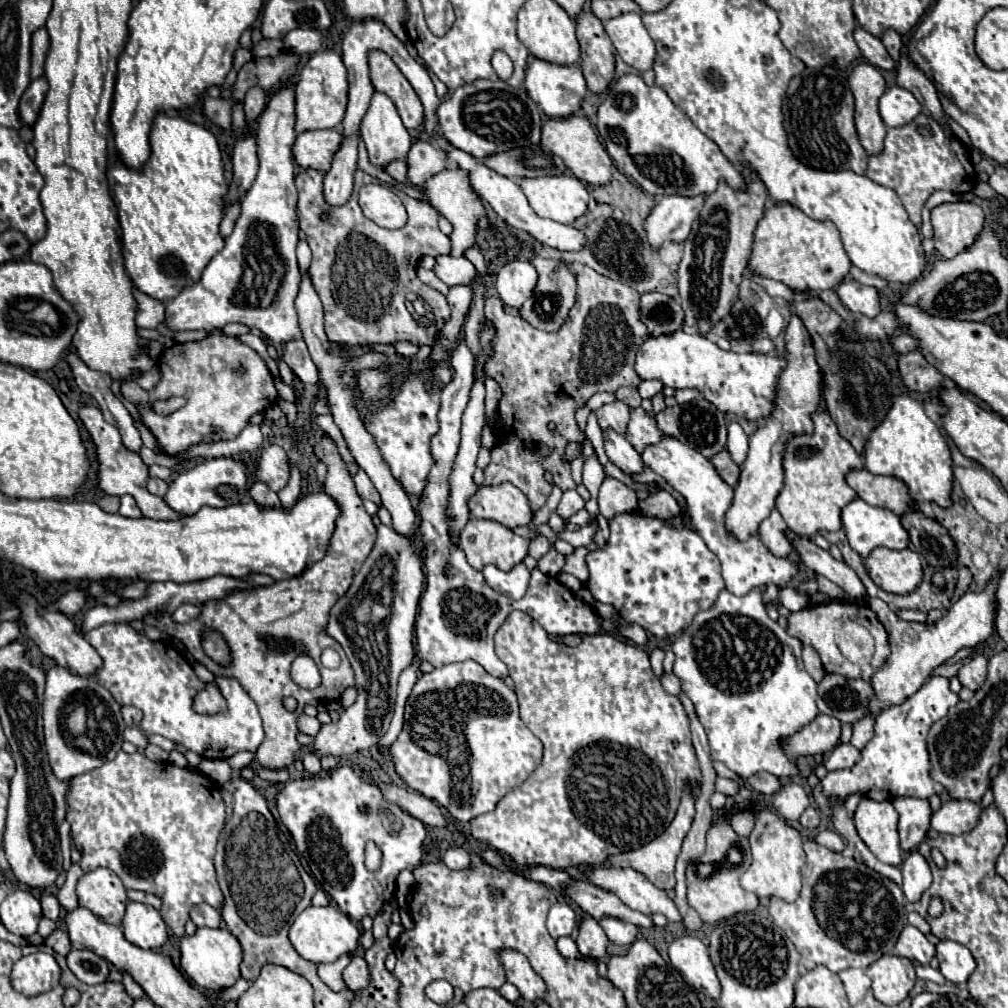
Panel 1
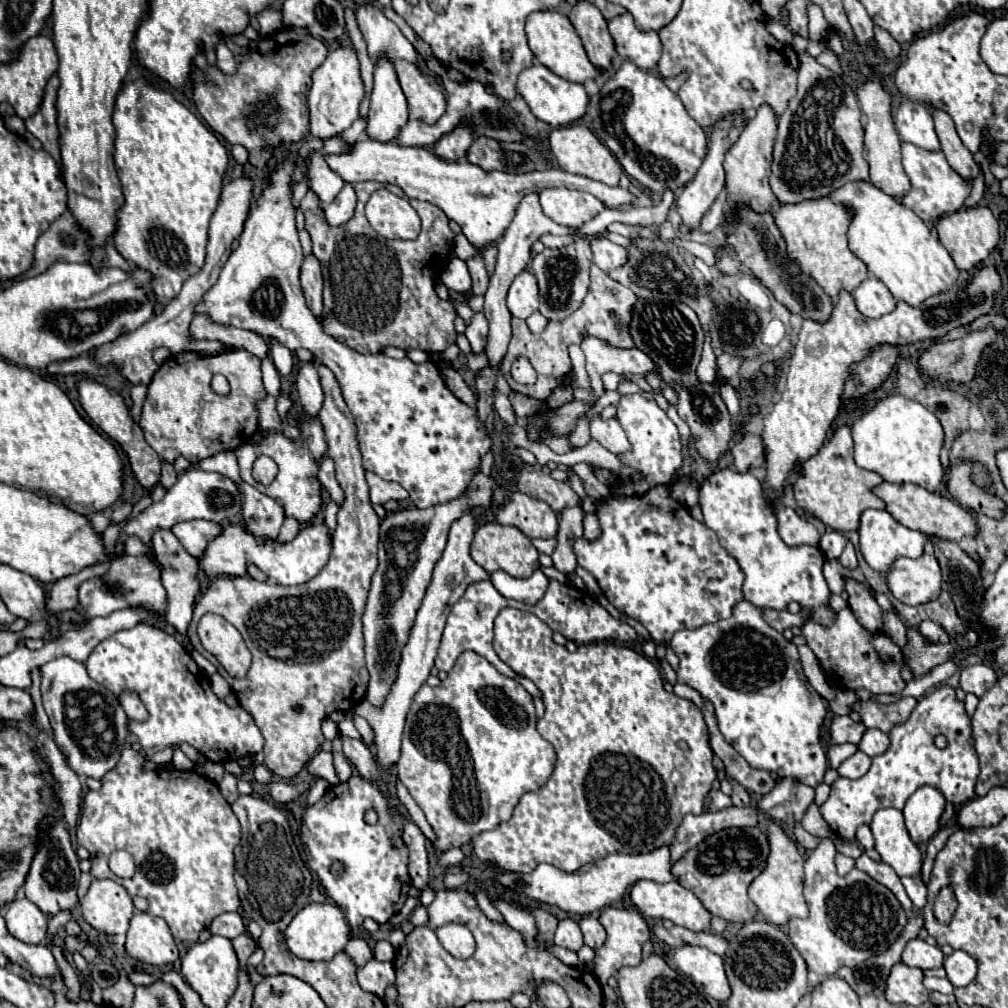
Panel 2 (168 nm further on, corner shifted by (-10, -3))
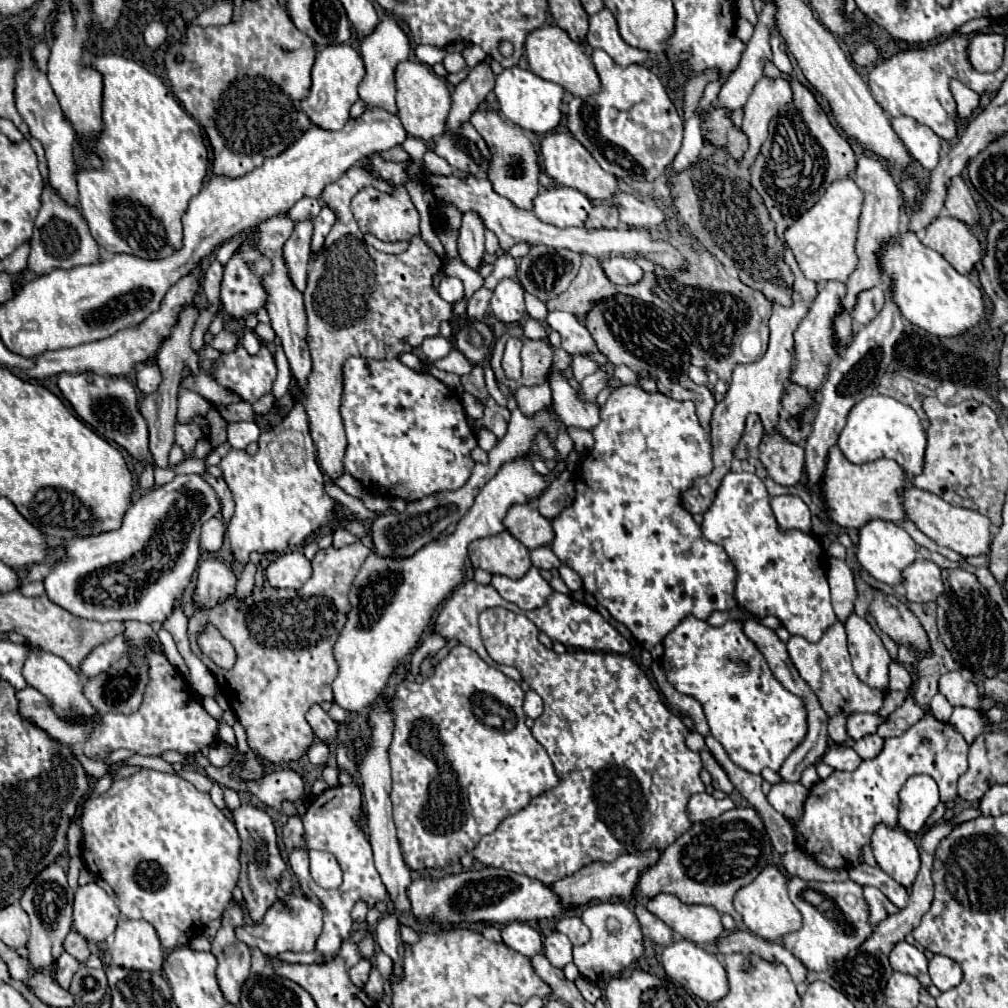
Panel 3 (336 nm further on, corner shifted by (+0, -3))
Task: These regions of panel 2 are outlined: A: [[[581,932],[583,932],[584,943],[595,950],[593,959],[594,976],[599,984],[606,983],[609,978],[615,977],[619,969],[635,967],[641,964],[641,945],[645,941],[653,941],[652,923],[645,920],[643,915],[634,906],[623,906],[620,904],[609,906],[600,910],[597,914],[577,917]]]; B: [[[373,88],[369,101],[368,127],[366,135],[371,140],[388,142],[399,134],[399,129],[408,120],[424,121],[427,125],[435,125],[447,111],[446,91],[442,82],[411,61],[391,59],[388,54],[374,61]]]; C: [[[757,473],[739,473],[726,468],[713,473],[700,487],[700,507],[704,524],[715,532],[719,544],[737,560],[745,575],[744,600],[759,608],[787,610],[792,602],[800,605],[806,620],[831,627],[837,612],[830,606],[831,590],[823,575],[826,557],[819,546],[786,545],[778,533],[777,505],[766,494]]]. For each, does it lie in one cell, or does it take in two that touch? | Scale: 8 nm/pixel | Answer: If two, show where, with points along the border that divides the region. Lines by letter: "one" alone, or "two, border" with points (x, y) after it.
A: two, border (597, 914), (598, 922), (604, 929), (606, 936), (602, 944), (595, 950)
B: two, border (394, 60), (393, 66), (398, 84), (407, 103), (408, 119)
C: one

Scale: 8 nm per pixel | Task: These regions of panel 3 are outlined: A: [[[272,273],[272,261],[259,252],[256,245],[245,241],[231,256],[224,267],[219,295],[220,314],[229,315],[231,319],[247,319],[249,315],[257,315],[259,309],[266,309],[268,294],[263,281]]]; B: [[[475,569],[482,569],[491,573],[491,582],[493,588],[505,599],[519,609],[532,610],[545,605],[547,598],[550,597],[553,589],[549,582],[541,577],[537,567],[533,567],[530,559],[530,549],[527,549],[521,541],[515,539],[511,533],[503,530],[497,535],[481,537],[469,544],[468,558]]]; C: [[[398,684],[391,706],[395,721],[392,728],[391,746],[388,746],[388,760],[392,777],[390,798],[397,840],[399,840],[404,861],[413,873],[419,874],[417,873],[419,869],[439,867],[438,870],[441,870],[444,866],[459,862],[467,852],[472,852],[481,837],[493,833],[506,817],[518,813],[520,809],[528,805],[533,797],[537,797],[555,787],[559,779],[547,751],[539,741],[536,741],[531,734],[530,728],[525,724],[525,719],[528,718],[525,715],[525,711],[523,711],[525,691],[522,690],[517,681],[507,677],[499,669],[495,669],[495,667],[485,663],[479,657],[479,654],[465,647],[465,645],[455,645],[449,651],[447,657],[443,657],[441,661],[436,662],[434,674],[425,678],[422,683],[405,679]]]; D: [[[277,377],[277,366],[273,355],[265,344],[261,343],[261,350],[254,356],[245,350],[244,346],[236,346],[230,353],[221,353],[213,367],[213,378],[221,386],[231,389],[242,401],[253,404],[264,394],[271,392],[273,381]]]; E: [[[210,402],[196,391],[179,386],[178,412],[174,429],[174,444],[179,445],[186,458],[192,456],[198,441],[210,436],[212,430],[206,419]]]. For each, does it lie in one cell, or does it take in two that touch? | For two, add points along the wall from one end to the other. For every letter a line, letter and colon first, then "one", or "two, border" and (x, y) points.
A: one
B: two, border (532, 565), (518, 578), (511, 578), (503, 574), (492, 574)
C: one
D: one
E: two, border (205, 416), (197, 414), (186, 422), (176, 422)

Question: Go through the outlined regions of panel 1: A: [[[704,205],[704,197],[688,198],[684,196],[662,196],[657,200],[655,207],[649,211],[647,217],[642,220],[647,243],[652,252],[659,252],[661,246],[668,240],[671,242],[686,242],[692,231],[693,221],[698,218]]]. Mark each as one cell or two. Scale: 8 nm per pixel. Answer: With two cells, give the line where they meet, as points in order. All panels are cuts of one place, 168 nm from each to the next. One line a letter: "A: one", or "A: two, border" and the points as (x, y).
A: one

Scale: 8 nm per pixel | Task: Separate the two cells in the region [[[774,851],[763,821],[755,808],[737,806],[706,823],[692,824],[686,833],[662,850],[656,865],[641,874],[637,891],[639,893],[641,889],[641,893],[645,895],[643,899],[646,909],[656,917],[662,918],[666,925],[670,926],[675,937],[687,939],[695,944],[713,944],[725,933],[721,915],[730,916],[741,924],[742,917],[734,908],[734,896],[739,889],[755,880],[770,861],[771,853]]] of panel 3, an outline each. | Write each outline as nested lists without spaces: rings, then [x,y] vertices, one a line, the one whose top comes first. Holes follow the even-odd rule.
[[[737,806],[706,823],[692,824],[692,827],[686,833],[683,833],[674,843],[668,845],[665,850],[662,850],[661,857],[656,865],[651,866],[648,871],[641,874],[637,891],[639,893],[641,889],[641,893],[645,895],[643,899],[655,897],[659,893],[672,893],[686,905],[711,906],[721,915],[730,916],[735,922],[741,924],[742,917],[734,908],[734,896],[739,889],[755,880],[755,877],[761,873],[770,861],[771,853],[774,853],[774,851],[763,821],[755,808],[752,808],[752,806]]]
[[[659,893],[645,899],[646,909],[662,918],[675,937],[695,944],[713,944],[724,935],[721,914],[708,905],[686,905],[672,893]]]

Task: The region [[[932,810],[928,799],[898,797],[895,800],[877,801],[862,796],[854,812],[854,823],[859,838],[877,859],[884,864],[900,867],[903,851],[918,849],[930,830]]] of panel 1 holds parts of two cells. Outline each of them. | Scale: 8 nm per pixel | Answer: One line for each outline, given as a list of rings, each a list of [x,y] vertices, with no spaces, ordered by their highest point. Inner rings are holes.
[[[862,796],[854,812],[859,838],[884,864],[900,867],[903,849],[898,833],[899,814],[890,800],[877,801]]]
[[[898,797],[892,803],[899,814],[900,847],[905,852],[918,849],[930,830],[932,810],[928,799]]]

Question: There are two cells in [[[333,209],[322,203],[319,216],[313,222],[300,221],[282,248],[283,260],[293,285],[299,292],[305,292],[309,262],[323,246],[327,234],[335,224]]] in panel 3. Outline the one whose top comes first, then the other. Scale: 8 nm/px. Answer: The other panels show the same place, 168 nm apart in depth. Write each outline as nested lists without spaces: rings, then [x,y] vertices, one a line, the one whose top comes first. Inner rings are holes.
[[[322,203],[318,218],[312,222],[314,228],[311,242],[312,258],[315,253],[318,253],[318,251],[321,250],[323,242],[326,239],[327,234],[331,231],[335,221],[336,215],[333,209],[331,209],[329,205]]]
[[[311,221],[294,224],[293,233],[282,248],[287,272],[299,292],[305,292],[307,284],[309,262],[312,260],[313,229]]]

